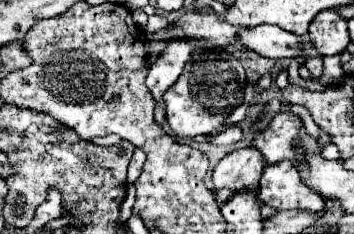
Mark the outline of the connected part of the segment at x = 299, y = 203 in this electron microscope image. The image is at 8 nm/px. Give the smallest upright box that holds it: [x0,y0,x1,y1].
[258,161,326,213]

